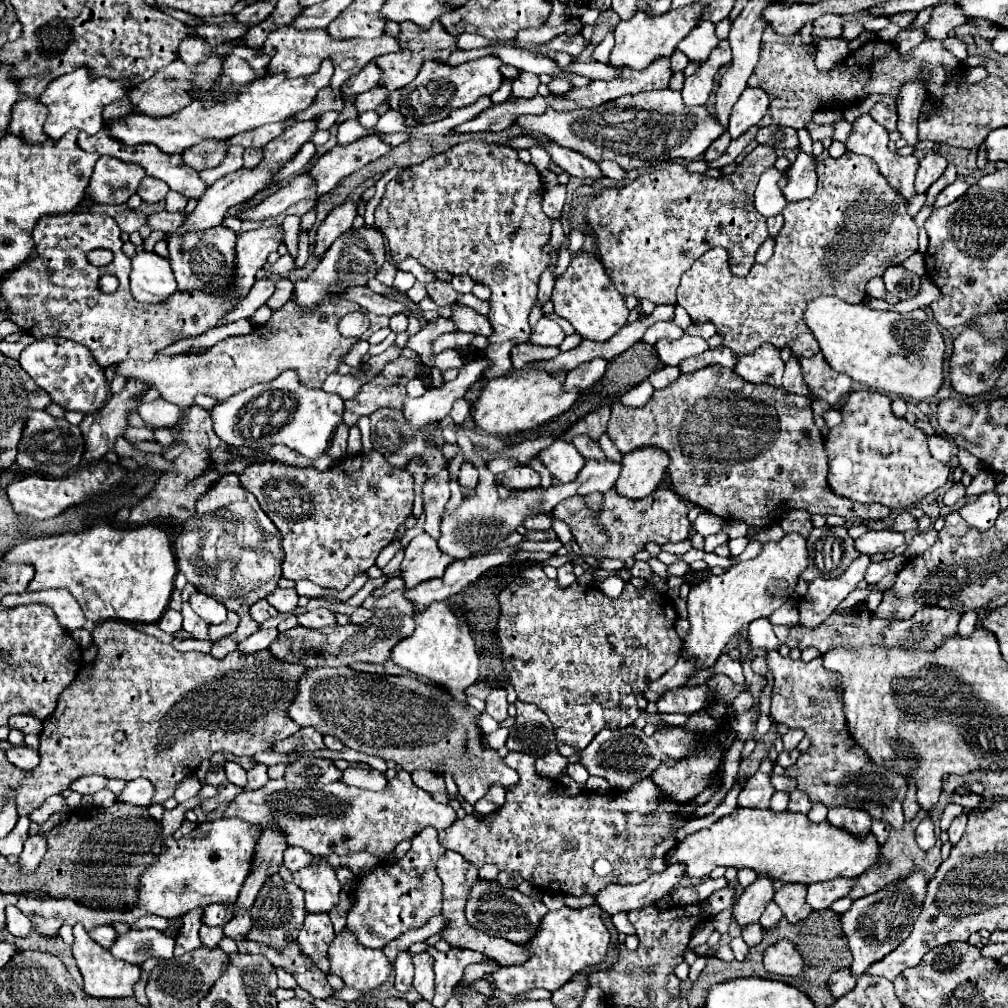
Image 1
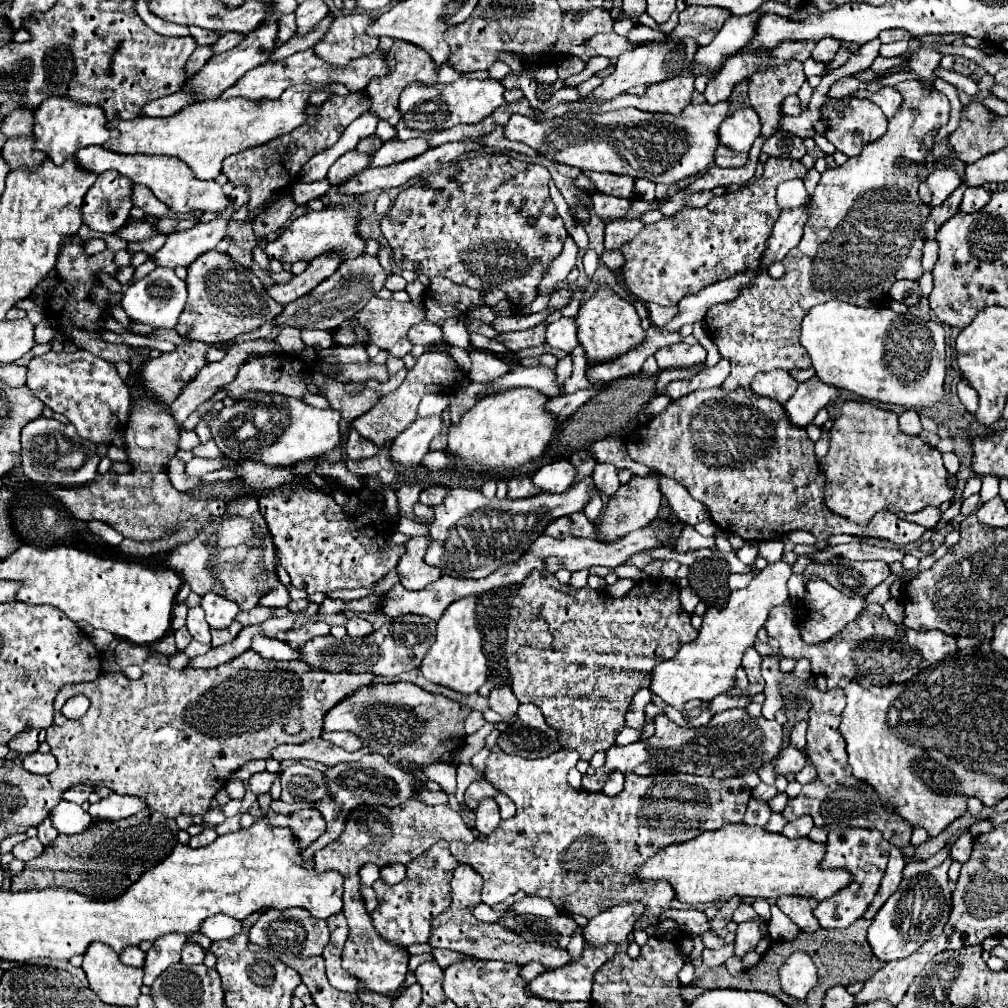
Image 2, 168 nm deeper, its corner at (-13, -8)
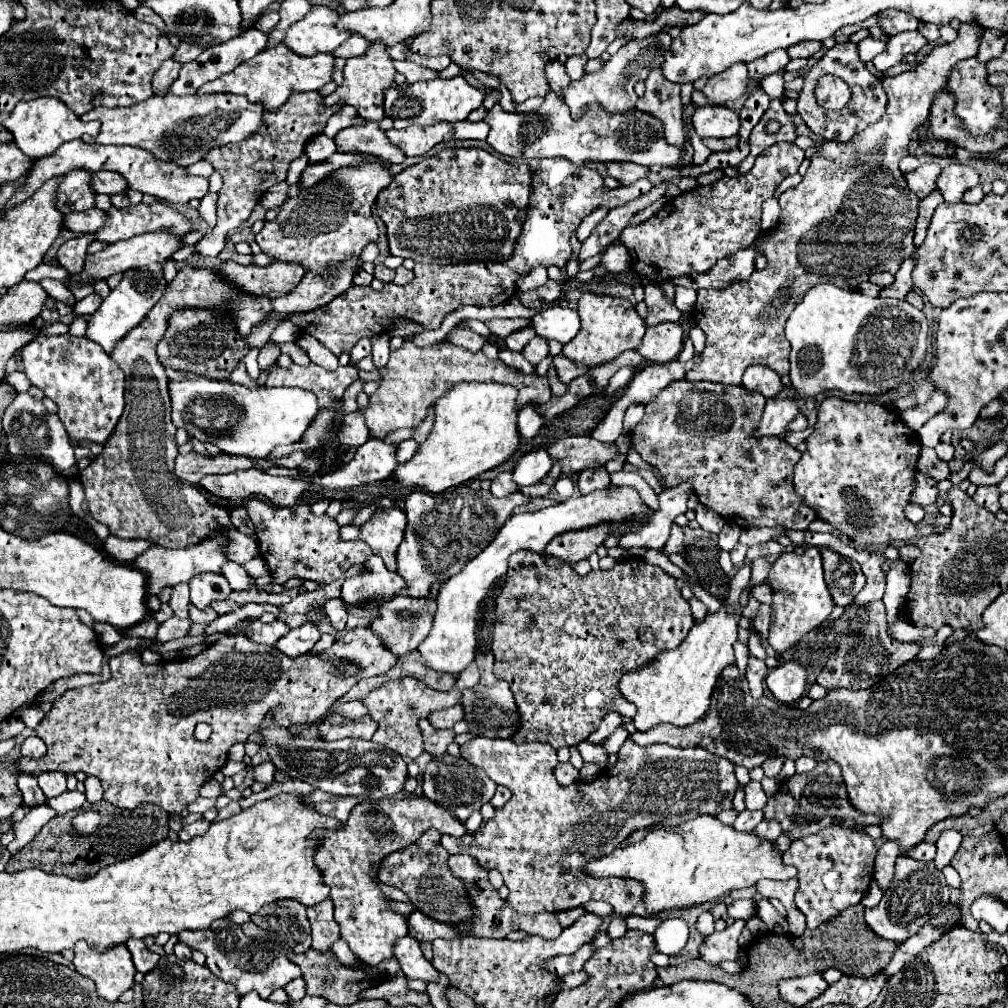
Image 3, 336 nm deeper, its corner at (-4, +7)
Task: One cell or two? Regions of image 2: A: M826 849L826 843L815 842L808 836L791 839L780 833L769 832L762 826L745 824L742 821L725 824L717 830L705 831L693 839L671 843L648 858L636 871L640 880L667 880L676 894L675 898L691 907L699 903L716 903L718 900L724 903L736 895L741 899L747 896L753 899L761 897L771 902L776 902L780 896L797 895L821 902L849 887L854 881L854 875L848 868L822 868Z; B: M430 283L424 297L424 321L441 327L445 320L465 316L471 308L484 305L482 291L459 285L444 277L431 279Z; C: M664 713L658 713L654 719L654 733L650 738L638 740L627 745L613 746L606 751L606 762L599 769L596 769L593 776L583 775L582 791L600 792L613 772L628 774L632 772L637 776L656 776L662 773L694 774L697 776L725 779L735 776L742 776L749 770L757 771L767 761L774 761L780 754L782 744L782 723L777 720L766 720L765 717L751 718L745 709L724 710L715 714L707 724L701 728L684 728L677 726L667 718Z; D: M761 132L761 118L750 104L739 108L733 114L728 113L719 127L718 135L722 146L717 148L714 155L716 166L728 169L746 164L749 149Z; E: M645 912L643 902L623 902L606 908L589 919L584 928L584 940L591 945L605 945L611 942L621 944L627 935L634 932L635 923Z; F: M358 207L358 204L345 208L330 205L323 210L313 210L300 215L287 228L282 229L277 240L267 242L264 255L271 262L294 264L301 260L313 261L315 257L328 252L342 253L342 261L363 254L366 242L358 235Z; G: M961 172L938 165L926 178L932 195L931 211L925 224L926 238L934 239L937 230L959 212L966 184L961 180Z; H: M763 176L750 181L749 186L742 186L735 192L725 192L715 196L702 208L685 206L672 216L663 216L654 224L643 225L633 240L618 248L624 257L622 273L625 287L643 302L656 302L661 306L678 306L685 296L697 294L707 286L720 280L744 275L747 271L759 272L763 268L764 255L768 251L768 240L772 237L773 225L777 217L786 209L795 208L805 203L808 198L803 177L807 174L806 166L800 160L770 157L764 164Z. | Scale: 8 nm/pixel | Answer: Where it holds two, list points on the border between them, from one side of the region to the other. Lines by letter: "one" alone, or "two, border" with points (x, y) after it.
A: one
B: one
C: one
D: two, border (722, 145), (724, 144), (736, 151), (747, 153)
E: one
F: one
G: two, border (963, 182), (942, 202), (931, 207)
H: two, border (802, 179), (792, 177), (783, 181), (775, 189), (776, 206), (781, 211)

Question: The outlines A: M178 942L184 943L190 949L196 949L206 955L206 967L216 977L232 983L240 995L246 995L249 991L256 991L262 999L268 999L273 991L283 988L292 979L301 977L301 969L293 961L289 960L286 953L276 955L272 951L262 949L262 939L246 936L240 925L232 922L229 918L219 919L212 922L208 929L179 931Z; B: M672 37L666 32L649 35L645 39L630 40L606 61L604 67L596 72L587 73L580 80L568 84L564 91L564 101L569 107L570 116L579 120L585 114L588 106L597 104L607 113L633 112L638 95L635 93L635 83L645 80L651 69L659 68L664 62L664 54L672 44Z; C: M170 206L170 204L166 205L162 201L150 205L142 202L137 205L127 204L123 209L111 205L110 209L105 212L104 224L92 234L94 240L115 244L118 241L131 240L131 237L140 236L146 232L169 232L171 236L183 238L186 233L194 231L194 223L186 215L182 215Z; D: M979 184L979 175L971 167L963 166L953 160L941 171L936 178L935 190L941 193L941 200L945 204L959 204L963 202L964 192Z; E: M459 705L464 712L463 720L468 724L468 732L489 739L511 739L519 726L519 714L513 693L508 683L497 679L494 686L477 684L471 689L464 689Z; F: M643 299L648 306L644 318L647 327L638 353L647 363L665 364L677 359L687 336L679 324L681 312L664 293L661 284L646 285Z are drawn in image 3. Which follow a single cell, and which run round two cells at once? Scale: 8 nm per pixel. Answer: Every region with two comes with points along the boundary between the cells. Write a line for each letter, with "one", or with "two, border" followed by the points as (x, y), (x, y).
A: one
B: one
C: one
D: one
E: one
F: two, border (678, 323), (665, 321), (647, 326)

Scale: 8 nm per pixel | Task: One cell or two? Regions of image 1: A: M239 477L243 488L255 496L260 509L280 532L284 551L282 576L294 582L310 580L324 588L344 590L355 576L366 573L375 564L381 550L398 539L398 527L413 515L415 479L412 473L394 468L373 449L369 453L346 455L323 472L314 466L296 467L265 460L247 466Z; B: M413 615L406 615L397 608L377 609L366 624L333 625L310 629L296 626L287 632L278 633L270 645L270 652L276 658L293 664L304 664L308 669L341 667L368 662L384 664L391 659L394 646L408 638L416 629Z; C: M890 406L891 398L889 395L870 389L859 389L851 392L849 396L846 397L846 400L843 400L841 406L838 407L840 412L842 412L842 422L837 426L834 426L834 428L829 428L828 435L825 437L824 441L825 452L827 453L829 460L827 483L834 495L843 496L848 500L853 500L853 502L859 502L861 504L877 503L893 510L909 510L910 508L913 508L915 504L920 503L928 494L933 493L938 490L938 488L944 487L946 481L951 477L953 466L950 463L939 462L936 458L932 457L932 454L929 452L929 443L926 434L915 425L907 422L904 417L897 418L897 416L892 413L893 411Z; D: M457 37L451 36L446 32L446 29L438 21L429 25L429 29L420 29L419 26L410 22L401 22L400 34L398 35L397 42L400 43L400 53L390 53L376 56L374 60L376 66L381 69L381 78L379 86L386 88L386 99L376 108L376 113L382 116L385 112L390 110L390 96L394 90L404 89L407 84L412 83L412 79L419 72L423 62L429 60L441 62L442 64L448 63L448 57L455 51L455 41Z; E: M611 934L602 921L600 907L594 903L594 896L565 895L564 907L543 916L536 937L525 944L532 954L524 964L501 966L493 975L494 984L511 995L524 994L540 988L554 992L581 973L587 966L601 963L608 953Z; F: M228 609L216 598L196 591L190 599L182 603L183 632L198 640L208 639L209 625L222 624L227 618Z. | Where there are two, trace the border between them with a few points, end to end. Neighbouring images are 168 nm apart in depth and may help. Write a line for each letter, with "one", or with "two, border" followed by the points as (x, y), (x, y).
A: one
B: one
C: one
D: one
E: two, border (594, 904), (579, 908), (564, 905)
F: two, border (187, 600), (191, 609), (208, 625)

